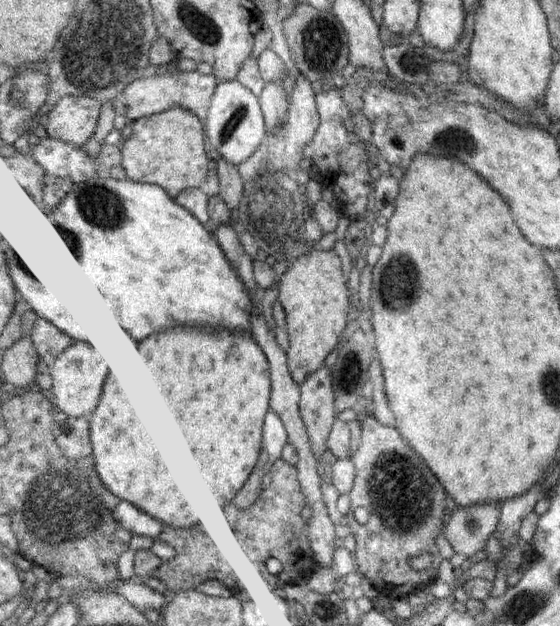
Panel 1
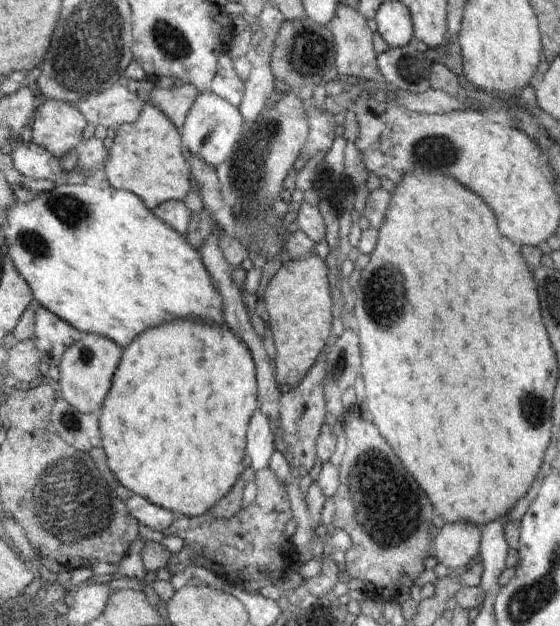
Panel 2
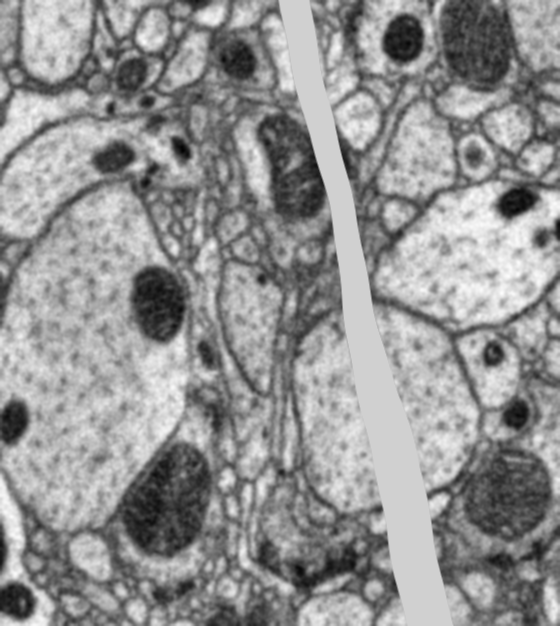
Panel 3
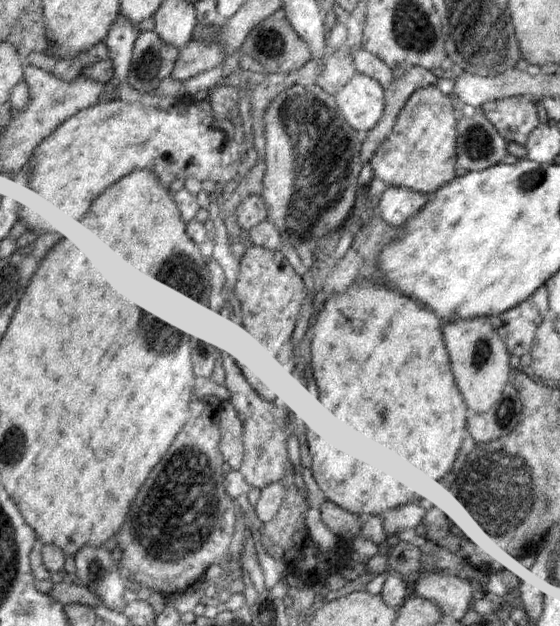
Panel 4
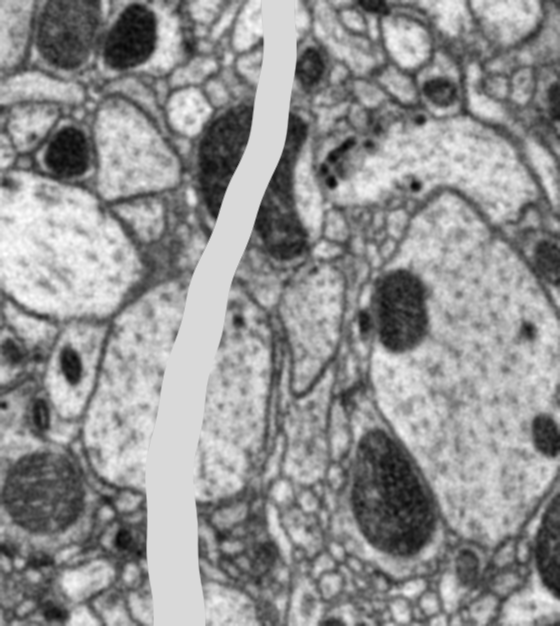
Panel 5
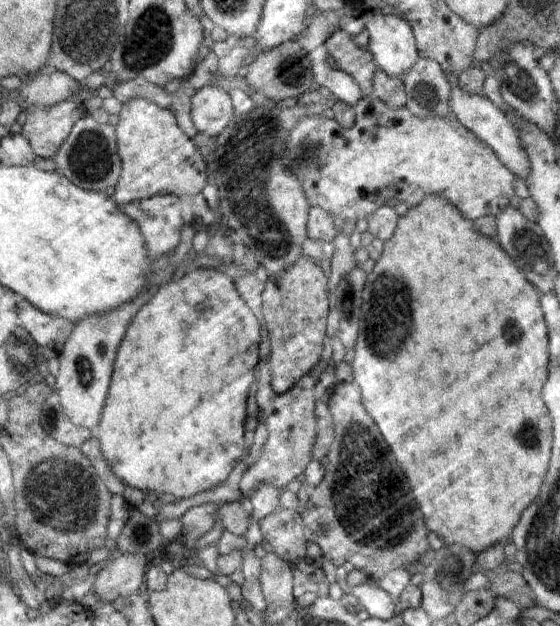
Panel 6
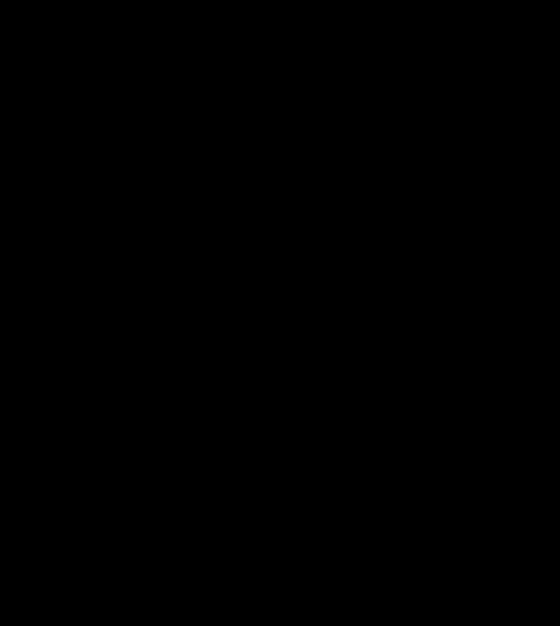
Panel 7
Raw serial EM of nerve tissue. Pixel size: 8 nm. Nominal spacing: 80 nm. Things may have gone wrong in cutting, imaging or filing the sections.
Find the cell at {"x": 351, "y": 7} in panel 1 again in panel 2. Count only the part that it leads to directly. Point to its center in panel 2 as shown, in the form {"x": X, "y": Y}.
{"x": 356, "y": 57}

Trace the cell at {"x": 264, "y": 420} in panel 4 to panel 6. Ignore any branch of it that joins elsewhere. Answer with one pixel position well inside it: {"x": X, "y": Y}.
{"x": 290, "y": 417}

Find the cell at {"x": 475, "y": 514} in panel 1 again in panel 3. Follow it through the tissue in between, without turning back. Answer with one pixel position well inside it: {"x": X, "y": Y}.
{"x": 89, "y": 553}

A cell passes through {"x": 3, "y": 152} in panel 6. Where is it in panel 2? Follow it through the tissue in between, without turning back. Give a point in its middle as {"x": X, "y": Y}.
{"x": 30, "y": 160}

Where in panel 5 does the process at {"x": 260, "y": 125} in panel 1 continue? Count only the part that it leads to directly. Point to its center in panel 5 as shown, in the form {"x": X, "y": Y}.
{"x": 188, "y": 112}

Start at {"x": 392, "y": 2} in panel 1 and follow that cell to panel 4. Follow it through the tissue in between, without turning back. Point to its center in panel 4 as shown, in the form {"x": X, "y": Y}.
{"x": 175, "y": 19}

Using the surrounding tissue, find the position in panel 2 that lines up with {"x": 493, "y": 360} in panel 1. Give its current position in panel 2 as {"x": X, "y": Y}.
{"x": 470, "y": 373}

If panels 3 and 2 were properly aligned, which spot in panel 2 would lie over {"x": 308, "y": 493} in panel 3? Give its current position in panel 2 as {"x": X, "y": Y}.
{"x": 234, "y": 489}

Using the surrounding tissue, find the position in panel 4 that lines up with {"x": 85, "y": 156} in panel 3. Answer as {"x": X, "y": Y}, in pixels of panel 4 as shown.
{"x": 108, "y": 143}

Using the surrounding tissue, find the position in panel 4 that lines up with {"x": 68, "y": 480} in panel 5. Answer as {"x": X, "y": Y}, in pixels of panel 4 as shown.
{"x": 475, "y": 478}

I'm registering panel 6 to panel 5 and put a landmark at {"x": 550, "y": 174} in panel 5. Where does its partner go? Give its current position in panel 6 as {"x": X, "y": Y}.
{"x": 532, "y": 171}

